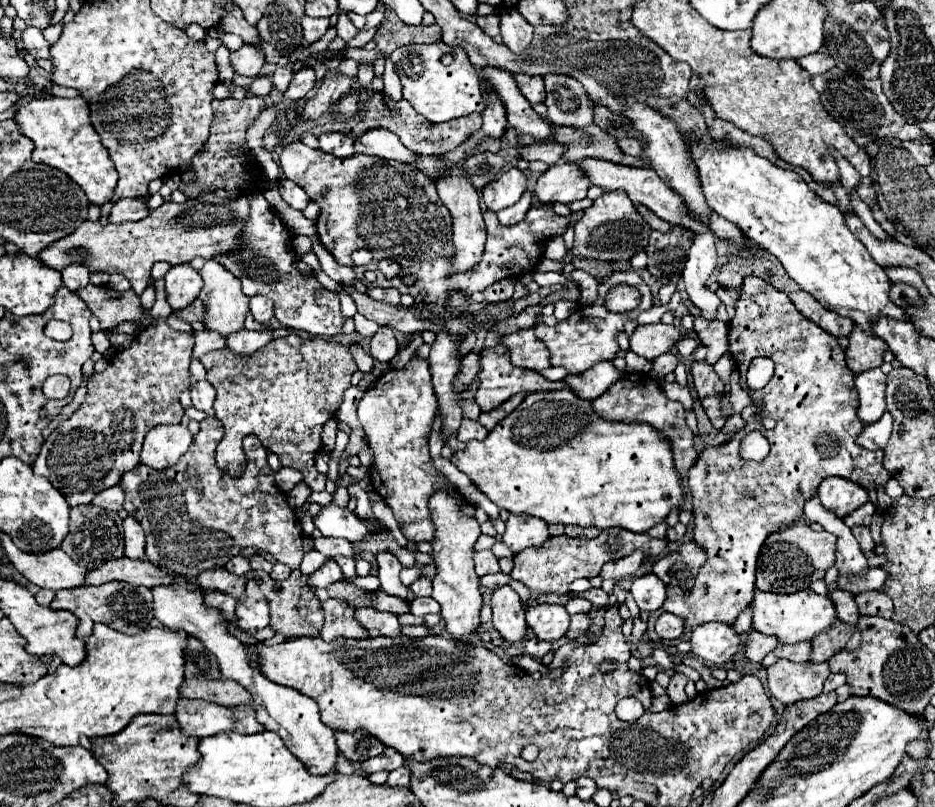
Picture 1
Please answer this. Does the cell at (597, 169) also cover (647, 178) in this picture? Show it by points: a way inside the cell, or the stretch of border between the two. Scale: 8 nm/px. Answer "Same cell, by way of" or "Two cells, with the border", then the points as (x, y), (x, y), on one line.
Same cell, by way of (623, 174)

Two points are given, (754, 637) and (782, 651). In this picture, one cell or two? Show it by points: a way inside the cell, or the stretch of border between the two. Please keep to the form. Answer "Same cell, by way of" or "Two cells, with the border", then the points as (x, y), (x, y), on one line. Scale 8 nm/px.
Two cells, with the border (760, 667), (762, 660), (770, 652), (773, 652), (781, 643)

